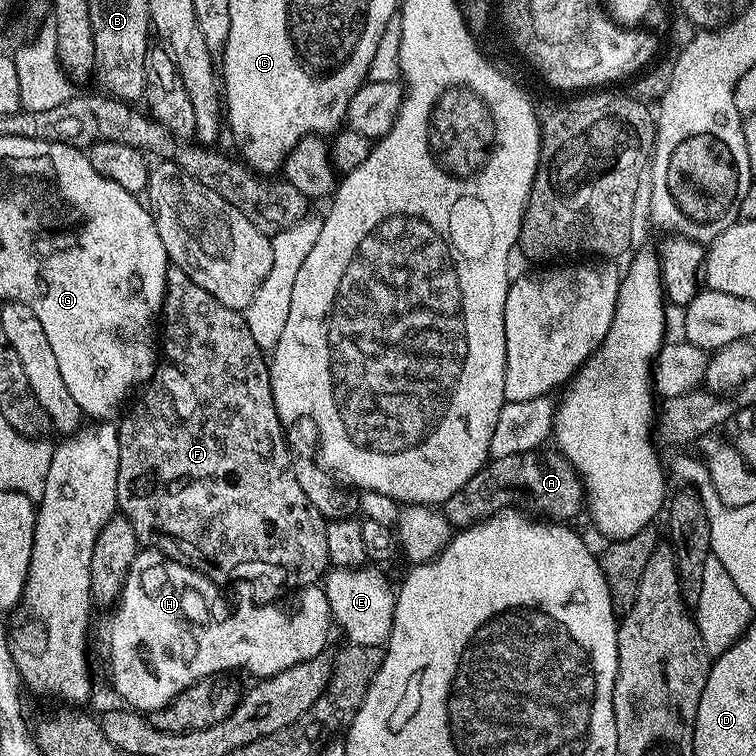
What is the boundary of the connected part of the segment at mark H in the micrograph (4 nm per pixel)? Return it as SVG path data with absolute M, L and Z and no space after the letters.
M144 548L143 550L140 550L136 557L133 560L133 564L129 568L128 576L125 578L124 582L124 588L121 590L121 594L119 597L118 603L111 609L112 612L109 614L108 617L105 618L104 621L101 622L100 625L97 626L95 625L94 632L96 635L96 632L98 635L100 635L100 644L102 647L104 647L104 652L106 655L108 655L108 672L110 675L112 675L112 688L114 691L117 692L118 695L121 696L122 699L121 701L126 702L127 707L133 709L133 710L155 710L158 708L165 708L168 703L172 701L173 698L175 698L182 690L186 690L193 684L194 682L198 682L202 678L206 678L207 676L214 676L217 674L224 674L227 673L229 670L236 670L232 668L248 668L248 672L250 675L252 675L252 678L263 678L265 676L273 676L274 674L278 674L282 670L286 670L290 666L294 666L298 662L306 662L310 658L314 658L315 656L321 655L325 651L324 648L328 644L328 631L333 631L334 628L334 621L332 619L332 611L330 610L330 602L326 598L326 594L324 593L323 587L320 586L309 586L306 588L301 588L299 591L295 593L296 596L296 604L268 604L265 606L265 608L240 608L236 612L236 616L232 616L232 608L230 605L228 605L228 600L226 597L223 596L222 593L222 588L221 585L216 584L211 578L208 576L202 575L200 572L196 572L192 568L187 568L186 566L182 566L178 562L174 562L170 557L168 557L166 554L162 554L161 552L155 552L153 548Z

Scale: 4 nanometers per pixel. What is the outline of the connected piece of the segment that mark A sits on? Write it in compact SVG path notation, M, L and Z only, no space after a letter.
M542 448L534 451L524 451L518 454L506 455L505 458L489 459L483 468L480 468L478 474L474 474L470 481L458 490L457 494L452 494L447 502L442 506L444 516L455 529L466 528L472 524L479 524L481 520L493 516L496 512L509 509L514 499L520 498L530 502L534 507L540 510L539 515L545 519L554 522L570 522L579 512L583 511L586 497L584 495L584 486L580 481L575 468L559 451L552 452Z

